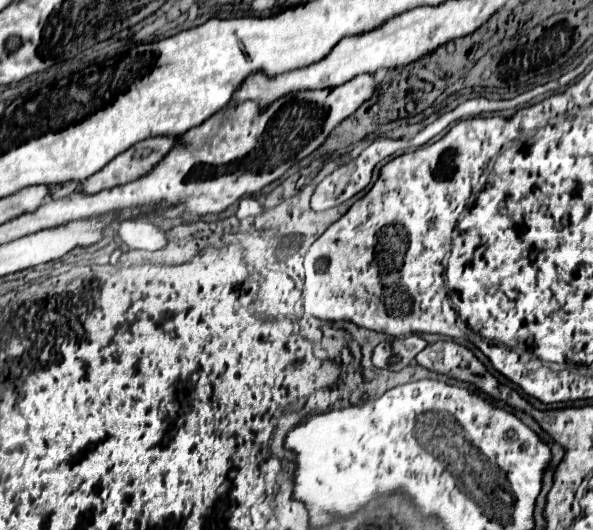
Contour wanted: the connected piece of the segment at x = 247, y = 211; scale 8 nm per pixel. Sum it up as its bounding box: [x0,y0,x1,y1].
[236,196,266,218]

